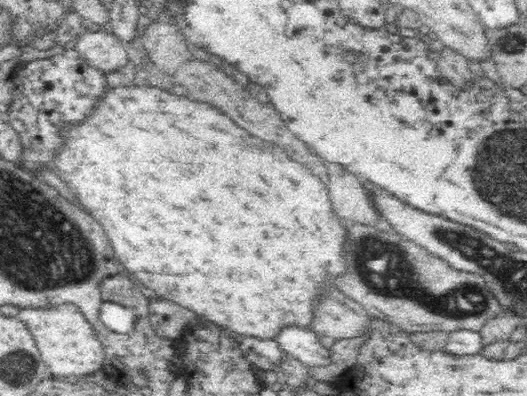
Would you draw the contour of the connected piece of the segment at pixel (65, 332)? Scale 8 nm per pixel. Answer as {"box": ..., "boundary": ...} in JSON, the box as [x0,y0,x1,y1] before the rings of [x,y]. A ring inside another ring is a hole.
{"box":[16,305,106,379],"boundary":[[[58,305],[52,309],[22,308],[16,316],[19,320],[28,325],[36,339],[41,359],[46,365],[46,371],[56,375],[57,379],[71,379],[70,375],[80,378],[80,375],[89,375],[104,370],[106,351],[94,335],[95,330],[86,321],[86,317],[78,311],[76,305]]]}

